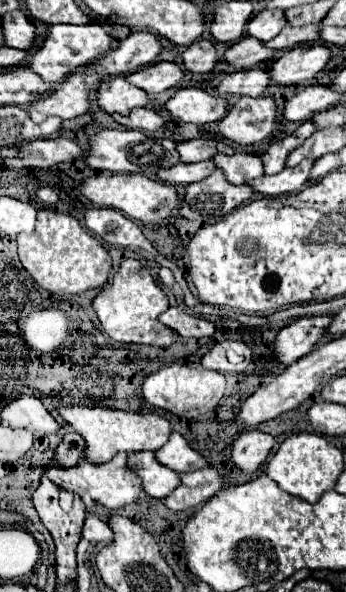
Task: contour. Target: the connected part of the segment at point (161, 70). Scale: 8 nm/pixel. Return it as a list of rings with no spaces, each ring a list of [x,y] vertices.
[[[158,62],[158,64],[140,68],[138,72],[132,72],[126,76],[126,80],[130,84],[146,90],[148,94],[156,94],[156,92],[164,92],[168,88],[174,88],[182,82],[182,78],[184,78],[184,70],[176,62]]]

